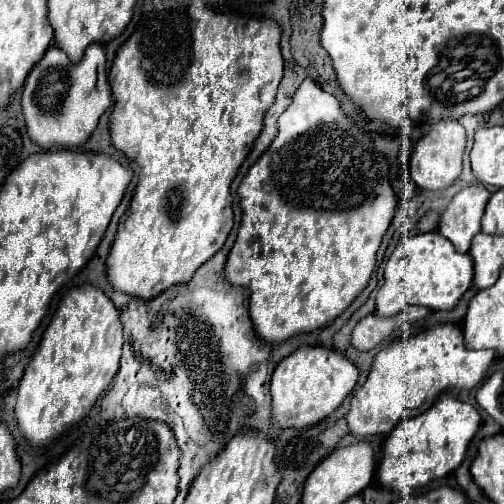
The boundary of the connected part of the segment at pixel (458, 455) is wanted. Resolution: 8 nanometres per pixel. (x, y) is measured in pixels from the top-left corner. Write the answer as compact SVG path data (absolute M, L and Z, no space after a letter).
M448 393L439 397L426 412L398 422L384 442L376 478L381 486L402 494L402 497L412 495L415 488L422 488L434 478L444 478L456 470L466 456L470 440L480 428L482 418L472 404L461 402Z

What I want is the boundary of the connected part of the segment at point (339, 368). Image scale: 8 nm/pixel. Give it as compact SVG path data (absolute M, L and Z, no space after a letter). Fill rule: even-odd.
M300 346L272 374L272 416L282 428L306 428L332 414L358 382L358 368L338 350Z

